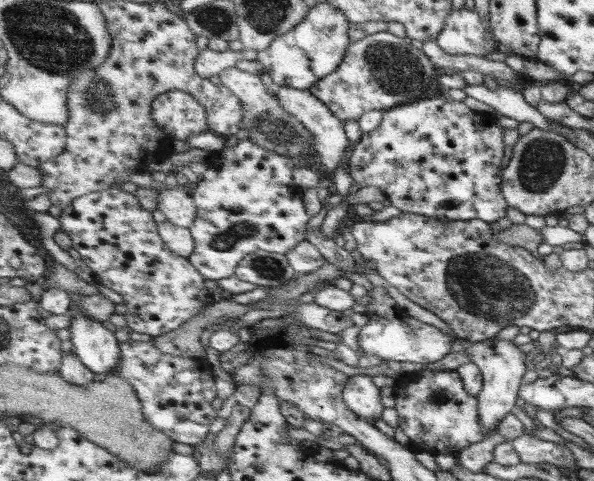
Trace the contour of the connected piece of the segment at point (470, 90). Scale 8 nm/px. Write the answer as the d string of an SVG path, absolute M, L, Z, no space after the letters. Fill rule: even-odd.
M466 85L462 92L468 97L473 97L488 107L492 107L495 113L510 117L514 121L532 123L542 131L551 131L549 123L541 116L541 113L531 105L528 105L520 92L512 88L498 85L494 90L486 89L482 85Z

